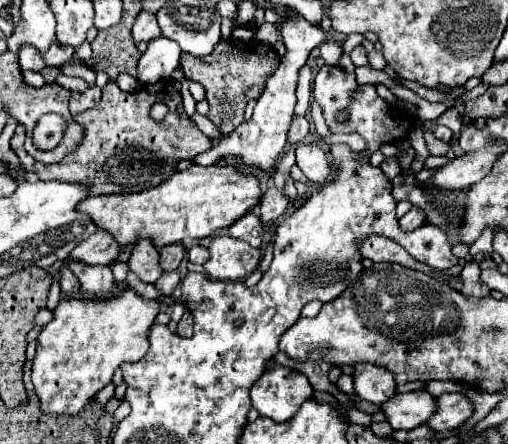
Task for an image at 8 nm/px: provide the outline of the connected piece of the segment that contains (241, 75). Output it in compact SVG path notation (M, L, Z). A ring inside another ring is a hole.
M226 39L220 41L212 55L206 55L204 59L196 59L194 55L182 53L182 69L186 79L202 83L206 89L206 101L210 105L208 117L220 127L222 135L228 135L244 121L244 109L250 99L258 99L260 91L264 91L264 83L268 81L268 75L276 71L280 57L270 45L260 45L260 41L236 41Z

